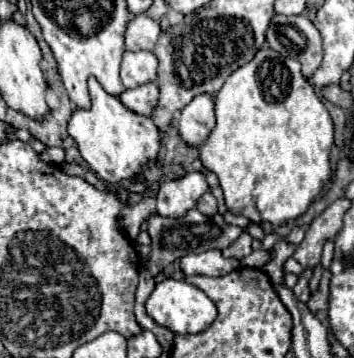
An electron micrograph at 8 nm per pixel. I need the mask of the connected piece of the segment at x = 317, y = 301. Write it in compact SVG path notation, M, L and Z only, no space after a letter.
M323 271L323 277L321 277L321 283L319 283L319 289L317 293L307 301L307 307L315 313L319 309L327 309L327 303L329 303L329 271Z

